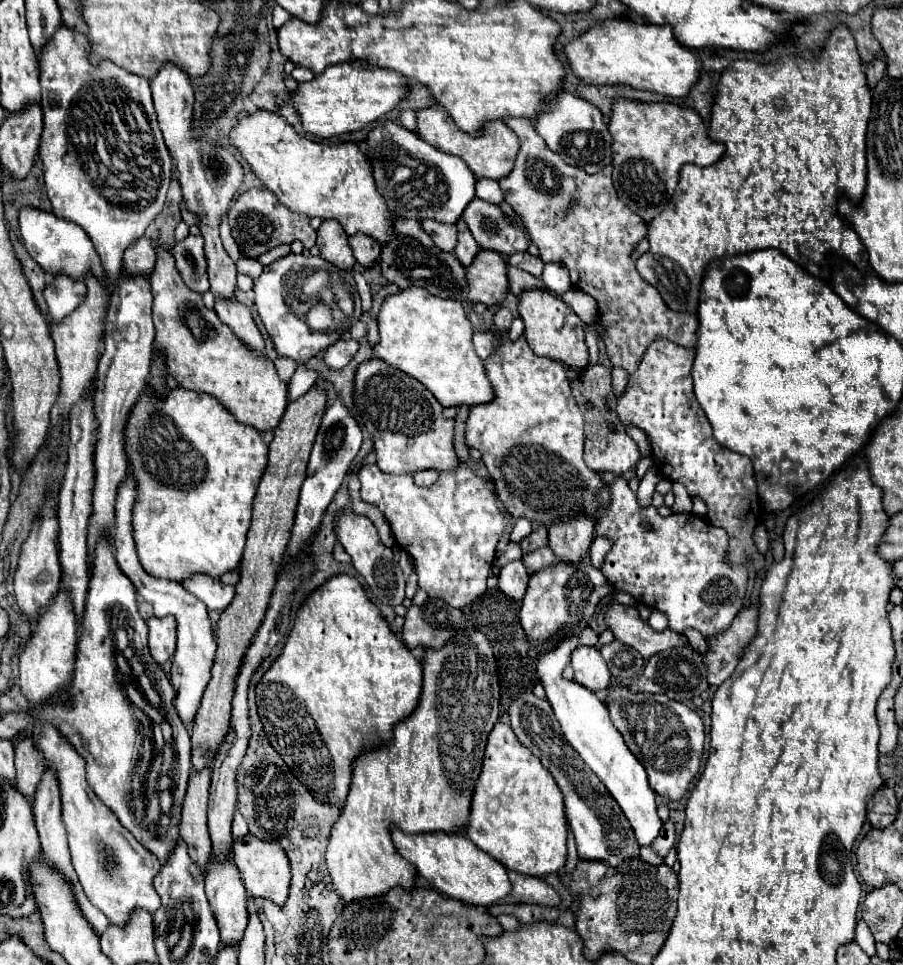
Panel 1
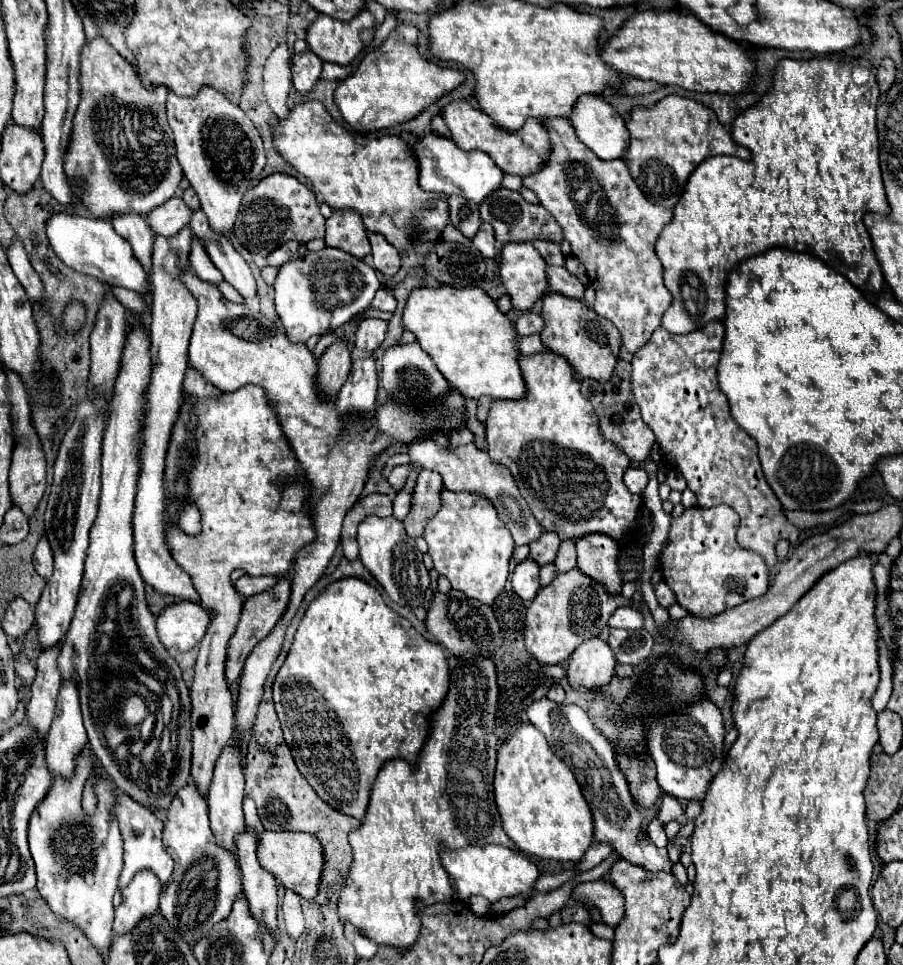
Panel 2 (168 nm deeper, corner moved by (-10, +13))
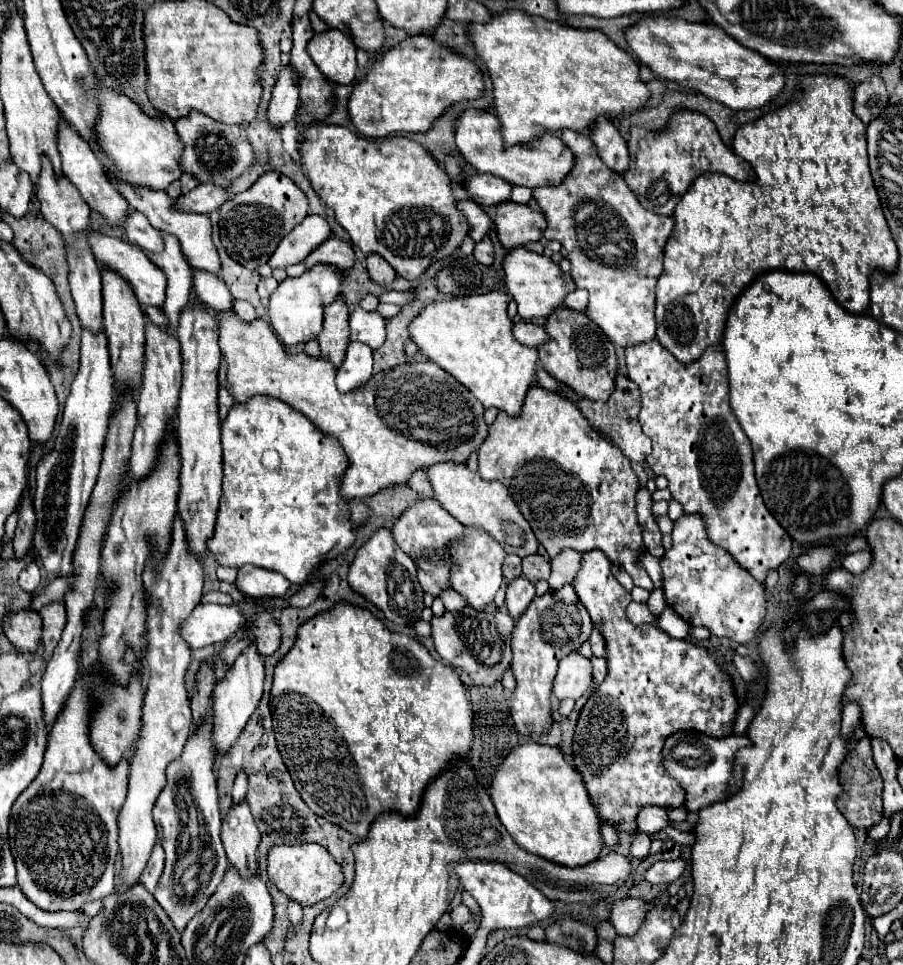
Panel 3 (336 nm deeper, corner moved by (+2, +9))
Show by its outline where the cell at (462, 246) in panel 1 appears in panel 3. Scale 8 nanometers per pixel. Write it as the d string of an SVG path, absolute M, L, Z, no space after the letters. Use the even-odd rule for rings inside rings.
M484 236L478 244L476 244L476 248L474 248L474 258L476 258L476 262L480 262L480 264L484 264L484 266L490 266L492 264L492 242L490 242L490 238L488 236Z

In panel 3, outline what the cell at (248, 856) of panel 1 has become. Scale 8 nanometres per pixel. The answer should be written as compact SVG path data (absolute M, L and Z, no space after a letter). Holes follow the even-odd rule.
M298 844L298 846L272 846L268 852L268 878L270 882L284 892L290 900L296 900L302 906L314 906L334 894L342 884L342 868L320 844Z

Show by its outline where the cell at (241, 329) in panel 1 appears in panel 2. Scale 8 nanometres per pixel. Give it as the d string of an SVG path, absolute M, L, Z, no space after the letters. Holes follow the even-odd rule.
M196 210L192 214L192 220L188 222L194 238L198 238L214 266L224 274L226 282L232 284L246 300L258 300L256 296L256 282L252 278L250 266L246 260L234 250L232 242L224 238L222 234L216 234L212 226L208 226L208 218L204 218L202 210Z

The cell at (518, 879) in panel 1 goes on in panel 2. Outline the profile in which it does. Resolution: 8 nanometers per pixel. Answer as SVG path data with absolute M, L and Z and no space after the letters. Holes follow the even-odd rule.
M604 880L578 884L572 892L572 898L600 908L602 920L612 928L620 924L620 918L624 918L624 896L620 896L620 890Z

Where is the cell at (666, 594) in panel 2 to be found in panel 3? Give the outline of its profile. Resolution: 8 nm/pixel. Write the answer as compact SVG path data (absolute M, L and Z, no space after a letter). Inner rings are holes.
M536 384L528 390L520 416L512 418L506 412L498 412L496 420L488 428L486 440L478 448L478 474L484 480L502 482L512 492L512 500L518 502L520 512L530 522L538 542L546 548L550 558L554 558L562 548L572 548L578 552L598 548L610 558L610 562L620 564L632 576L634 586L652 592L654 582L638 564L638 558L646 550L636 518L634 496L640 486L638 478L634 476L630 462L624 458L620 448L600 436L580 414L578 406L566 396L544 390Z

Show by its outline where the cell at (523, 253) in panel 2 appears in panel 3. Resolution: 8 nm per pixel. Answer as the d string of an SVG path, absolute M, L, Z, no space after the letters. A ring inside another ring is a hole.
M516 248L504 256L502 272L506 278L506 292L518 304L518 314L522 318L546 318L552 310L562 306L566 294L576 290L570 274L564 274L558 264L554 264L548 256L540 256L536 252L528 252L526 248Z

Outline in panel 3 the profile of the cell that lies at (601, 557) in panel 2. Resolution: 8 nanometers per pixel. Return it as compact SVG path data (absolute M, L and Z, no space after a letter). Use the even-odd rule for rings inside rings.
M590 550L590 552L584 552L584 554L582 554L580 568L578 568L578 572L576 572L576 578L574 578L574 584L572 584L572 586L574 586L574 590L576 590L578 598L580 598L580 602L584 602L584 606L588 608L594 626L604 634L604 640L608 642L608 658L606 658L606 660L608 660L608 676L606 676L606 680L604 680L602 684L598 684L598 686L594 688L594 692L590 694L586 706L584 706L582 712L580 712L580 720L578 720L578 726L576 726L576 732L574 732L574 740L572 740L572 746L574 746L572 756L574 756L574 762L576 762L576 766L578 766L578 770L580 770L582 778L584 778L584 782L586 782L586 788L588 788L588 792L590 792L592 804L594 804L596 810L598 810L598 816L604 818L604 820L608 820L608 822L612 822L612 824L616 824L616 828L618 828L620 832L632 832L632 830L636 830L636 814L638 814L644 806L666 806L666 808L674 808L674 806L682 806L682 804L684 804L684 800L680 798L680 790L676 790L676 782L672 782L670 778L664 778L664 770L662 770L662 766L660 766L660 758L662 758L660 750L662 750L664 740L666 740L670 734L678 732L678 730L696 730L696 732L704 732L704 734L708 734L708 736L728 736L728 734L732 732L732 720L734 720L734 714L736 714L738 704L736 704L736 698L734 698L734 694L732 694L732 682L730 682L728 674L720 670L720 666L716 664L716 660L714 660L704 648L700 648L700 646L696 646L696 644L690 644L690 642L686 642L686 640L670 638L668 634L664 634L664 632L660 632L660 630L656 630L656 628L652 628L652 626L648 626L648 624L646 624L646 626L632 626L630 622L626 622L624 610L626 610L626 606L632 602L632 598L630 598L630 592L626 592L626 590L618 584L618 580L612 576L612 572L610 572L610 560L606 558L604 552L600 552L600 550Z

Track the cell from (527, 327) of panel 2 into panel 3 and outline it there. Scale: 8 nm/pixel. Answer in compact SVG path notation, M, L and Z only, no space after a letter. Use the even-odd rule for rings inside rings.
M518 320L514 322L514 338L524 346L540 346L548 340L548 334L544 332L542 324L530 322L530 320Z

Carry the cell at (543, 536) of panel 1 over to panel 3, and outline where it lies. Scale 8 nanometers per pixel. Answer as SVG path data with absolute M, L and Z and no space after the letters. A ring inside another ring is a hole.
M530 554L522 560L522 574L524 578L528 578L530 582L536 580L546 580L550 576L550 564L548 558L542 554Z

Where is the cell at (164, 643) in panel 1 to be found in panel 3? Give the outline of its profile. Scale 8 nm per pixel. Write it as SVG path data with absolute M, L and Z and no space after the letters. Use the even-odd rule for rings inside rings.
M198 604L180 624L180 636L190 650L196 650L232 638L240 628L244 628L244 624L246 618L236 606Z

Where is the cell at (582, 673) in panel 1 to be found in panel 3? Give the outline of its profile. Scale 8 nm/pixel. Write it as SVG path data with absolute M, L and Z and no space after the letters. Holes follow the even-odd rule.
M570 652L560 660L558 674L554 678L554 696L558 700L578 700L592 688L592 662L580 652Z

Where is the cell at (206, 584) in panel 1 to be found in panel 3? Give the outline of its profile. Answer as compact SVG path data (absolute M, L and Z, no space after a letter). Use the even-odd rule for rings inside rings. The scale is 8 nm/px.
M244 566L238 570L234 586L242 594L252 596L252 598L264 598L264 596L276 598L276 596L286 594L286 590L290 588L290 582L282 574L260 570L254 566Z

